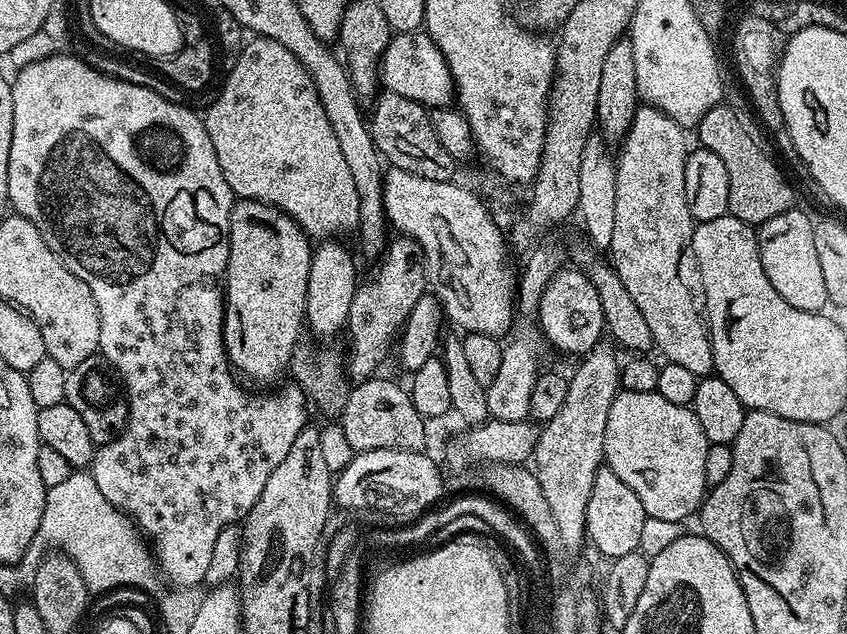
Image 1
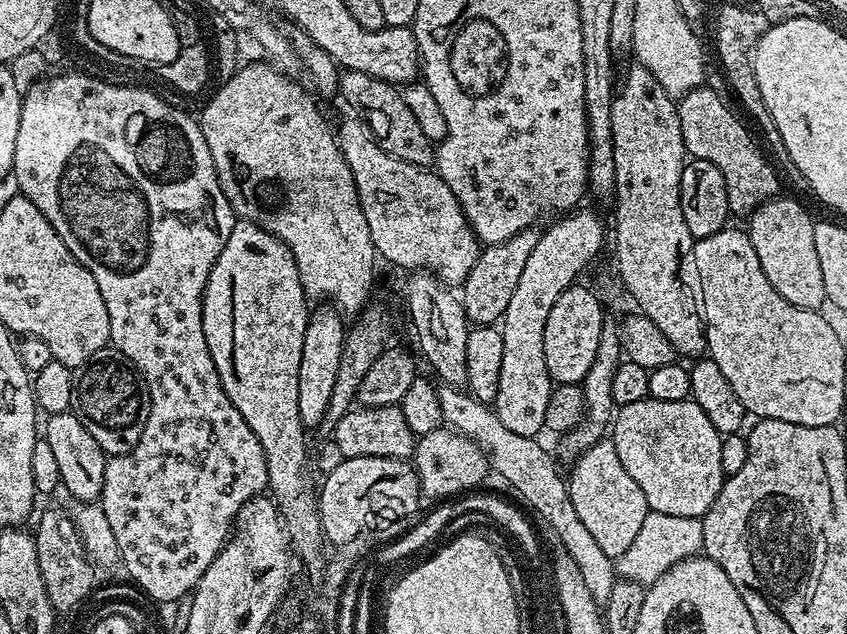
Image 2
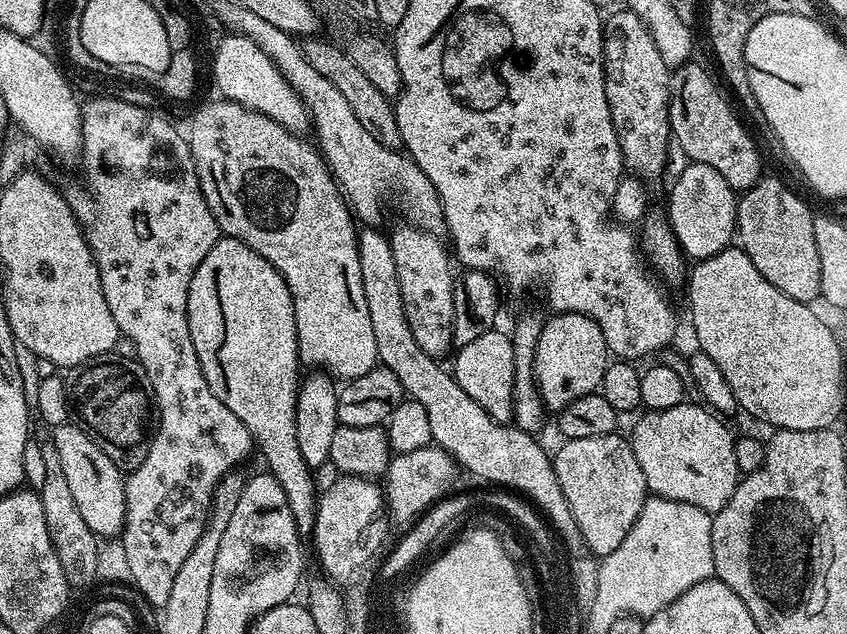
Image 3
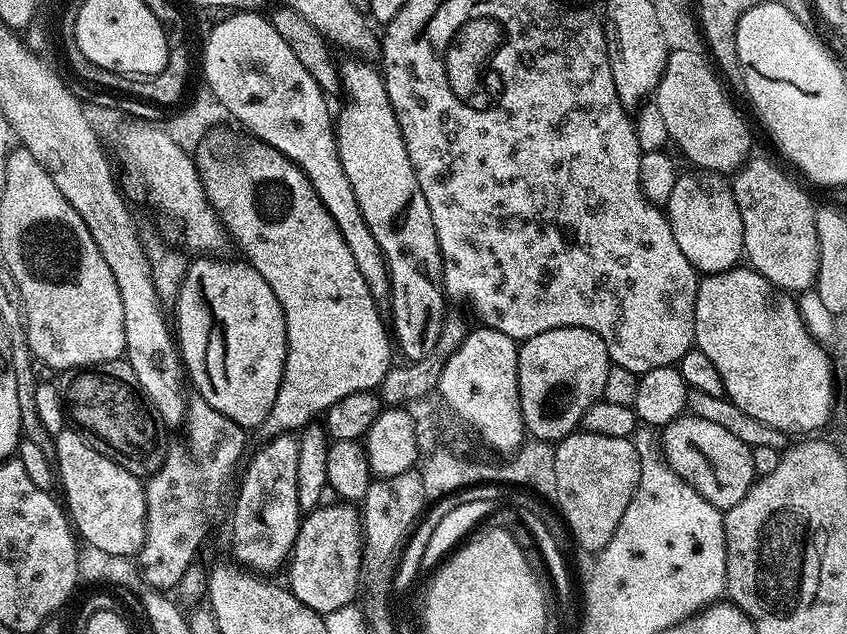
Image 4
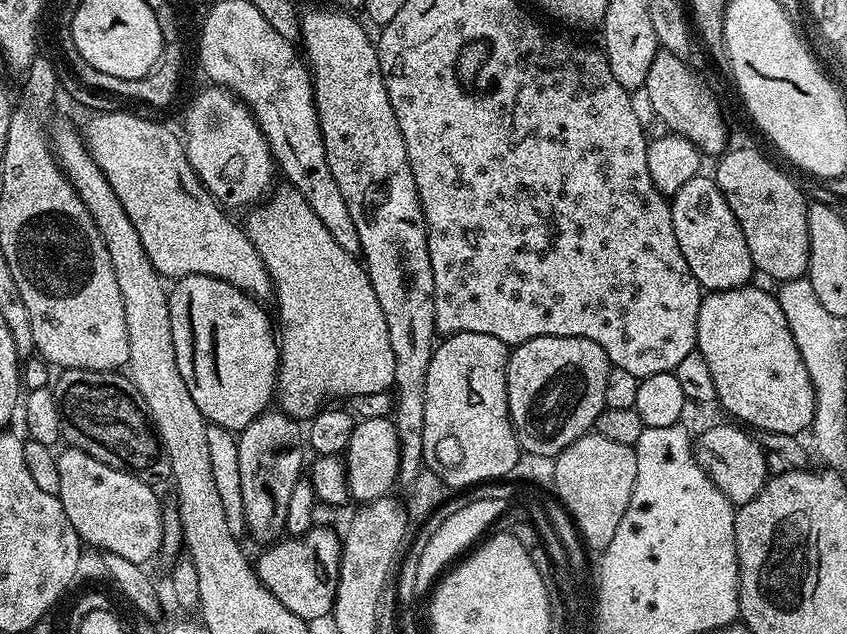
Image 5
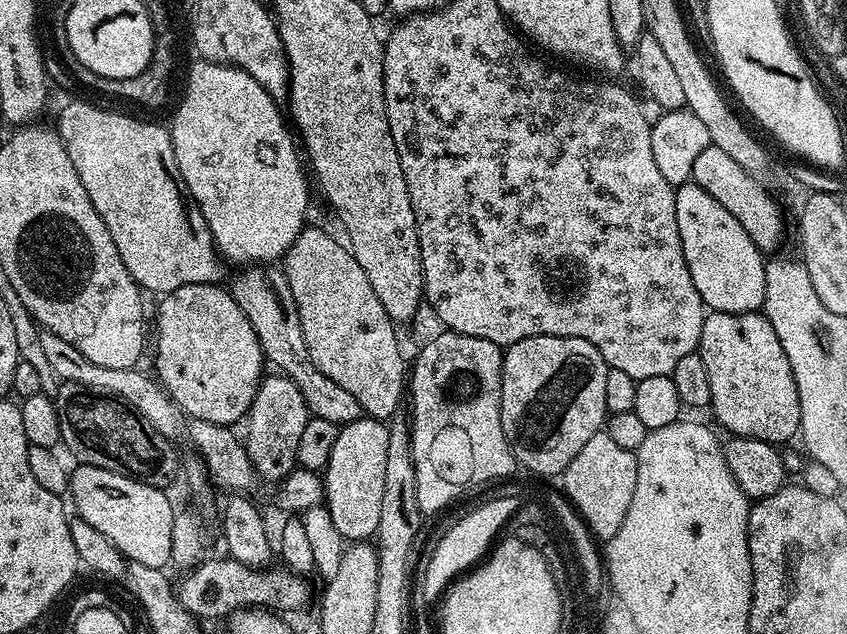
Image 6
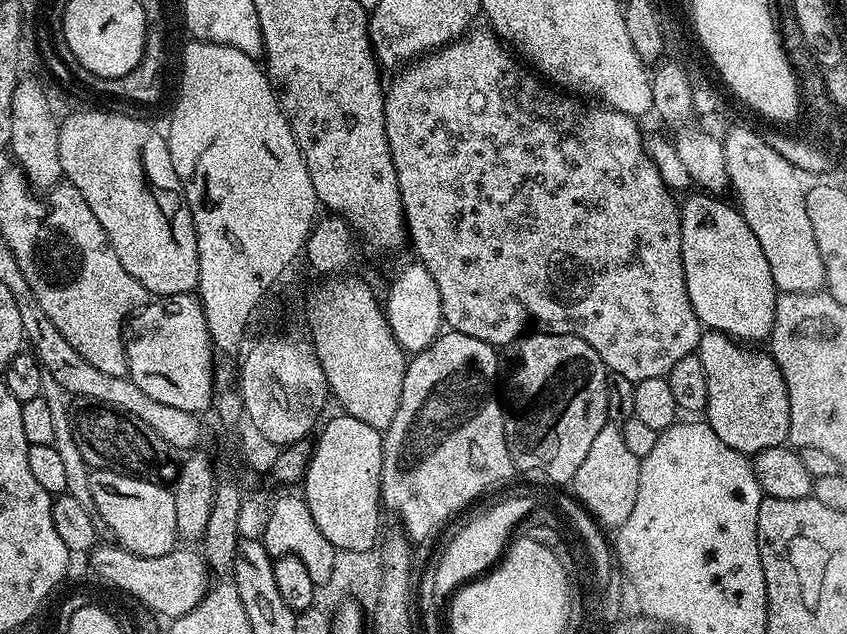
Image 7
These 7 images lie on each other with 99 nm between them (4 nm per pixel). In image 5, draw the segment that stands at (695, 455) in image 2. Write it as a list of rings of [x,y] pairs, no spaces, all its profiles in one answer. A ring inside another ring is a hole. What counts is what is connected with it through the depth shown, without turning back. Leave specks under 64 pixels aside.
[[[727,423],[716,424],[713,428],[706,429],[700,437],[697,435],[694,440],[694,451],[696,462],[702,466],[702,470],[706,470],[714,486],[718,486],[722,494],[726,494],[732,505],[739,506],[753,500],[770,477],[766,468],[765,451],[761,448],[759,439],[751,431],[735,423]]]

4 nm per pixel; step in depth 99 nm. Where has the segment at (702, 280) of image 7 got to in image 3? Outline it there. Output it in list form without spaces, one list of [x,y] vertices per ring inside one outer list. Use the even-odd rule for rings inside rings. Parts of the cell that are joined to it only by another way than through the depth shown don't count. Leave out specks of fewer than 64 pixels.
[[[685,163],[680,177],[672,184],[672,193],[668,196],[666,219],[675,234],[680,250],[689,261],[705,260],[729,247],[736,236],[737,193],[714,170],[705,164]]]

